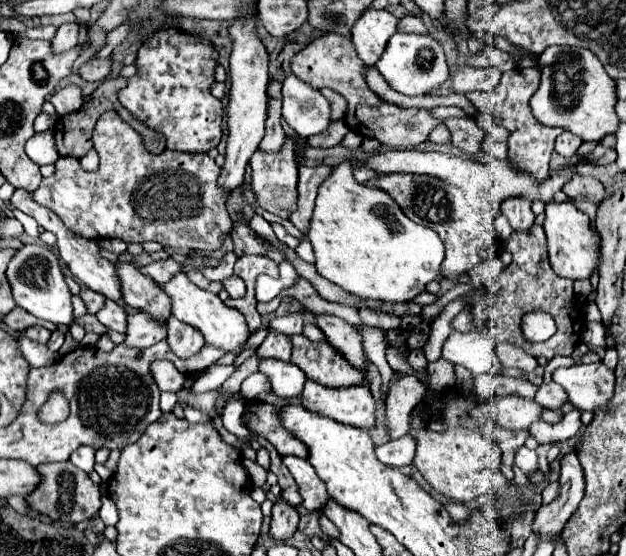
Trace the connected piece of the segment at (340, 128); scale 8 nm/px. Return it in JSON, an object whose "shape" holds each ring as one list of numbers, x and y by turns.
{"shape":[[334,121,334,123,328,125,326,131,318,133,318,135,312,135,308,139,308,145,312,145,312,147,334,147,334,145,340,145,348,131,350,129,348,129,348,125,344,121]]}

